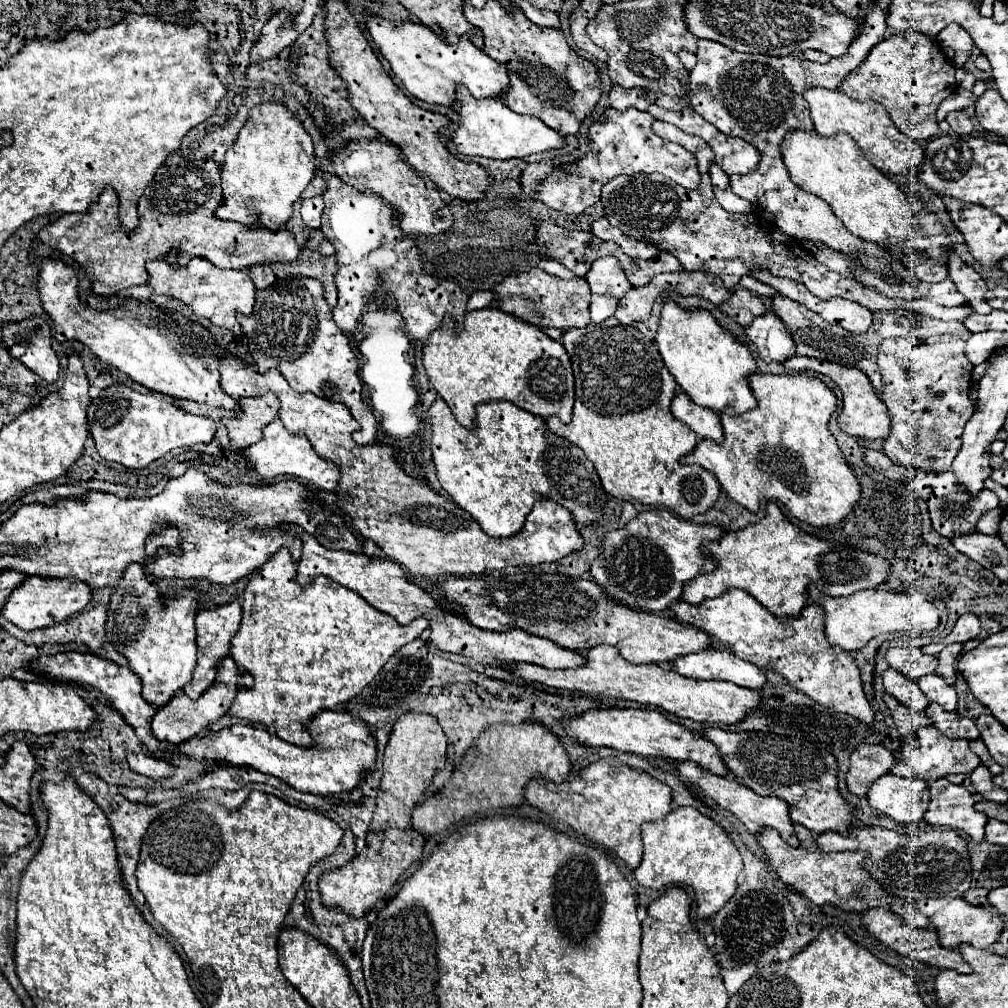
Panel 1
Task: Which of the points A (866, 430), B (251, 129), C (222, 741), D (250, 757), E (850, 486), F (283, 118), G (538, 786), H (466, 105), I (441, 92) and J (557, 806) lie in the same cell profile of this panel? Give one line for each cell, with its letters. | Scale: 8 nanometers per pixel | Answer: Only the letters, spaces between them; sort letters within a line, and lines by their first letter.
A
B F
C D
E
G J
H
I

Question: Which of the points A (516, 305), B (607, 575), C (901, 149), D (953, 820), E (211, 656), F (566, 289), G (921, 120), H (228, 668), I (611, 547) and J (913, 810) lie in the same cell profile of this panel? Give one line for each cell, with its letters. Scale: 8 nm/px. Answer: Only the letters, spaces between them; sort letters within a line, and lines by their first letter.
A F
B I
C
D
E
G
H
J

